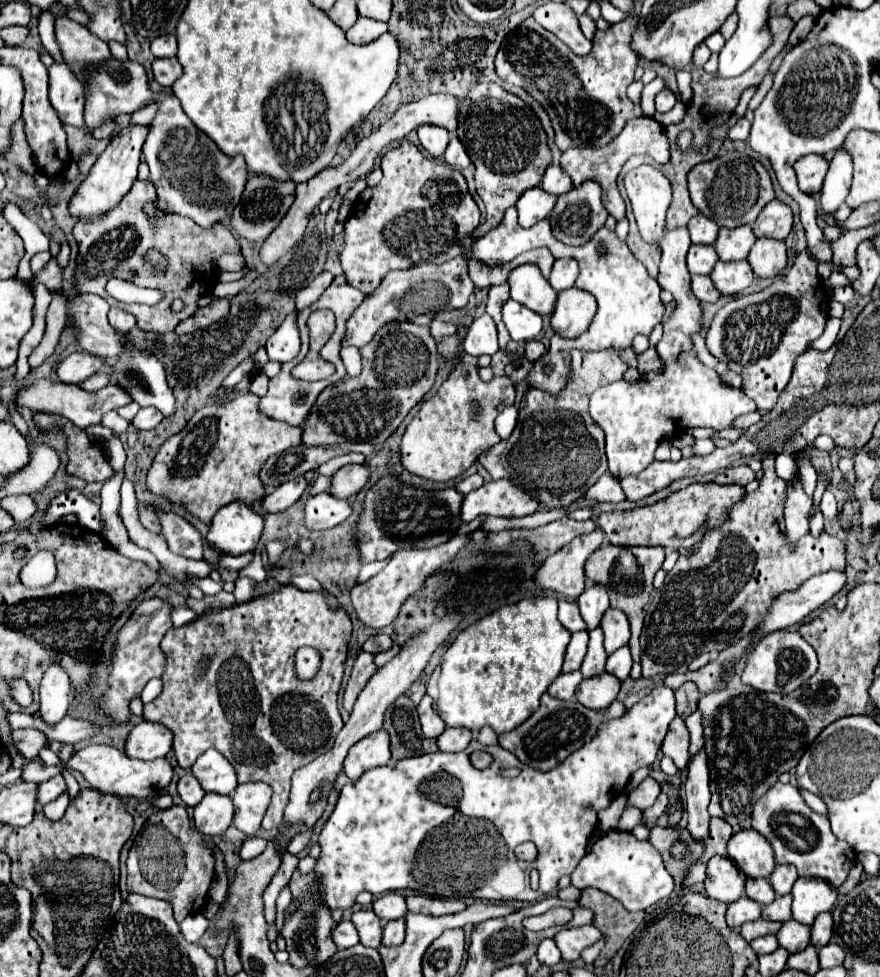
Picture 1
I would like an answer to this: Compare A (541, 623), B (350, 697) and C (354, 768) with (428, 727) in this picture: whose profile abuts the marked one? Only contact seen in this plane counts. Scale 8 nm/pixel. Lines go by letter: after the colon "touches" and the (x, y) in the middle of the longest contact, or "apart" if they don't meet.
A: touches (436, 710)
B: apart
C: apart

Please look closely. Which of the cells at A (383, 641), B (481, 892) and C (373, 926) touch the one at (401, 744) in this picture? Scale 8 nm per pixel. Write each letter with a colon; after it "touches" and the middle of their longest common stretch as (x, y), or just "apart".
A: apart
B: touches (415, 756)
C: apart

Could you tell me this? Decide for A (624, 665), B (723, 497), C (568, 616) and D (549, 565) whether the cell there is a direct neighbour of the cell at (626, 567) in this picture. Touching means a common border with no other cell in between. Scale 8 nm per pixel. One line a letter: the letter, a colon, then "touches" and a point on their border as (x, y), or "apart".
A: touches (630, 653)
B: touches (636, 545)
C: apart
D: touches (587, 559)

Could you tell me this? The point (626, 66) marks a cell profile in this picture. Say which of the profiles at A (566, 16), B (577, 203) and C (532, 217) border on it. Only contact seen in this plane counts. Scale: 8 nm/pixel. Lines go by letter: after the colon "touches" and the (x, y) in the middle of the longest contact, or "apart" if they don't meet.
A: touches (561, 39)
B: apart
C: apart

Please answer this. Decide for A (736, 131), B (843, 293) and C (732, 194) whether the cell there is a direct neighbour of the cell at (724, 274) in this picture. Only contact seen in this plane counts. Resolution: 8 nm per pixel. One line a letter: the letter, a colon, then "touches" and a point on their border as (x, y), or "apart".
A: apart
B: apart
C: apart

